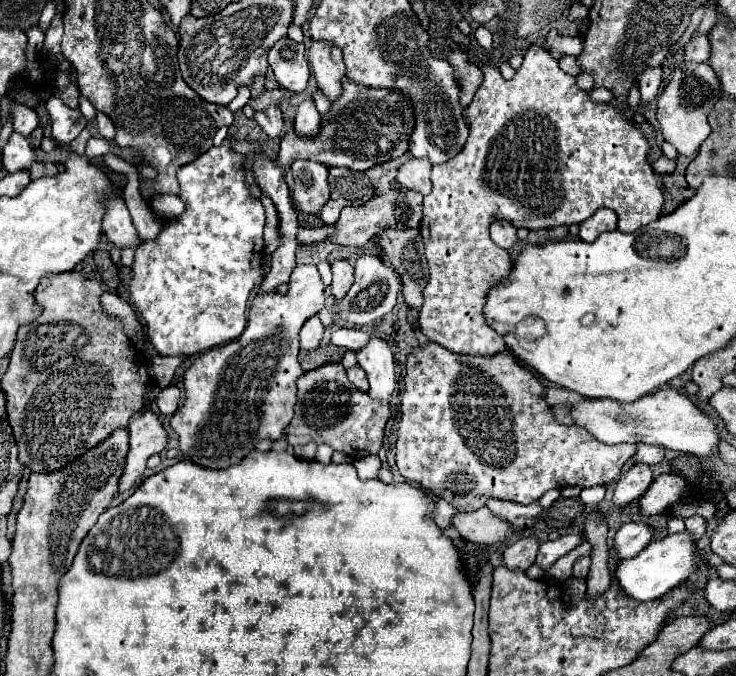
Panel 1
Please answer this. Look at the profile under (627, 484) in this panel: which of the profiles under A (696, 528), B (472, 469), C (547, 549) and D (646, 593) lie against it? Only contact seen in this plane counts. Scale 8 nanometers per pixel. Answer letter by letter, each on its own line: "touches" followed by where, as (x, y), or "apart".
A: apart
B: touches (621, 473)
C: apart
D: apart

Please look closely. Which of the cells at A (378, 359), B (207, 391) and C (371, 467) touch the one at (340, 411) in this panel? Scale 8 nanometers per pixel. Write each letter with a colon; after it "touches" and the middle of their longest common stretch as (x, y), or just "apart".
A: touches (375, 397)
B: touches (294, 404)
C: touches (364, 456)

